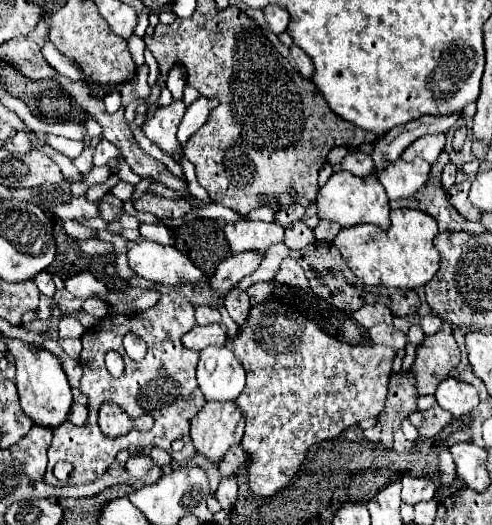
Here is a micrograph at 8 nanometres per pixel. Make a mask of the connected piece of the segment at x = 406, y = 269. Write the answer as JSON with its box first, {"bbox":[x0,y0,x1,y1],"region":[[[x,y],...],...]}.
{"bbox":[333,209,439,289],"region":[[[393,209],[391,227],[387,231],[375,225],[345,227],[335,237],[333,245],[339,249],[343,261],[365,285],[385,285],[415,289],[427,285],[439,271],[439,253],[433,245],[437,223],[431,215],[415,209]]]}

